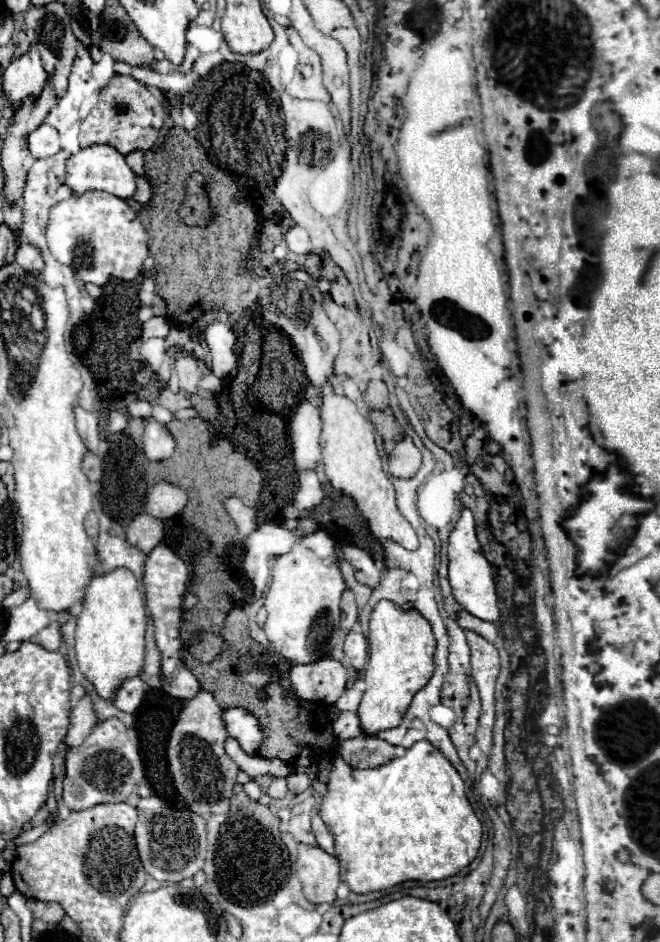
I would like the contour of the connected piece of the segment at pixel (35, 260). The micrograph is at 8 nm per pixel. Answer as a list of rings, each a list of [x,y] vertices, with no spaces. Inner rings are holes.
[[[20,244],[20,250],[16,252],[16,264],[20,264],[24,270],[42,272],[44,258],[40,248],[36,248],[34,244]]]

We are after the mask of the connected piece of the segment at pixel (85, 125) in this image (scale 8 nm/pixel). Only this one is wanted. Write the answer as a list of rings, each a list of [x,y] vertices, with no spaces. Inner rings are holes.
[[[116,74],[106,88],[102,88],[98,96],[98,104],[92,108],[92,112],[82,120],[80,124],[80,146],[96,146],[106,144],[116,148],[122,156],[128,156],[132,152],[146,152],[150,150],[158,138],[160,130],[166,122],[166,108],[158,98],[154,98],[144,84],[134,80],[132,76],[120,76]]]

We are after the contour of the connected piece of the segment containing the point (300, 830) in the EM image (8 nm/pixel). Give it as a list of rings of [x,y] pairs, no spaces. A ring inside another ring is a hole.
[[[310,800],[298,804],[298,806],[292,806],[292,818],[288,822],[288,828],[286,832],[300,844],[308,844],[308,846],[316,846],[316,840],[314,840],[314,834],[312,834],[312,828],[310,828],[310,812],[312,812],[314,804]]]

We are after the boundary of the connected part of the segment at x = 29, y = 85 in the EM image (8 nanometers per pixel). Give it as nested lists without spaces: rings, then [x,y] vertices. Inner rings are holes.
[[[32,48],[28,54],[20,56],[20,60],[14,60],[2,76],[2,88],[8,106],[16,112],[28,96],[38,98],[48,82],[48,74],[42,66],[40,54],[36,48]]]

